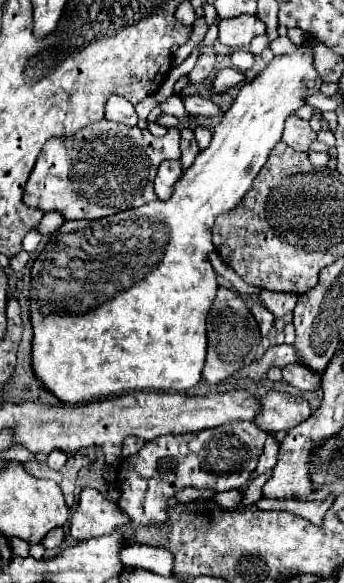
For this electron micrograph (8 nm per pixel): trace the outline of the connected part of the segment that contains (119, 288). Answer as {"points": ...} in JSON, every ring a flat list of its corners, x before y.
{"points":[[296,51,292,55,280,55,274,57,274,61,250,83,246,83,238,97,234,99,232,107,222,115,218,125,214,127,214,137,208,149,200,151,196,157,194,165,188,167,182,177,174,183,174,191,170,201,152,201,148,205,142,205,138,209,128,209,122,213,116,213,114,217,102,217,102,221,64,221,64,225,54,231,46,245,44,251,38,255,38,259,32,265,32,287,30,287,30,311,32,311,32,327,34,327,34,339,32,339,32,367,36,377,44,383,46,389,50,389,54,395,58,395,60,401,68,405,82,405,82,403,92,403,100,401,102,397,116,397,124,395,130,391,186,391,194,387,202,379,202,369,206,363,206,347,208,347,208,337,206,337,206,315,214,303,214,295,218,291,218,281,216,281,216,271,210,263,210,253,214,251,212,245,212,227,218,215,230,213,232,209,238,207,242,197,248,193,252,187,254,177,266,163,270,151,274,145,280,141,282,127,288,115,292,115,298,107,304,105,302,97,316,95,320,91,322,77,316,73,312,67,312,53,302,53]]}

